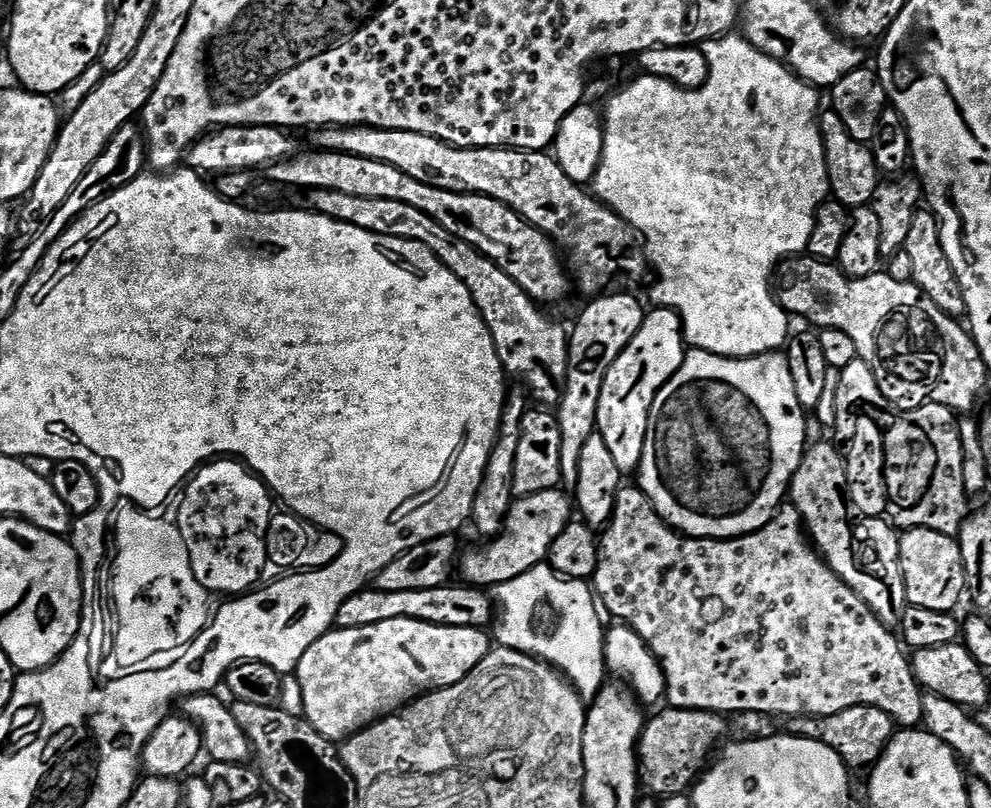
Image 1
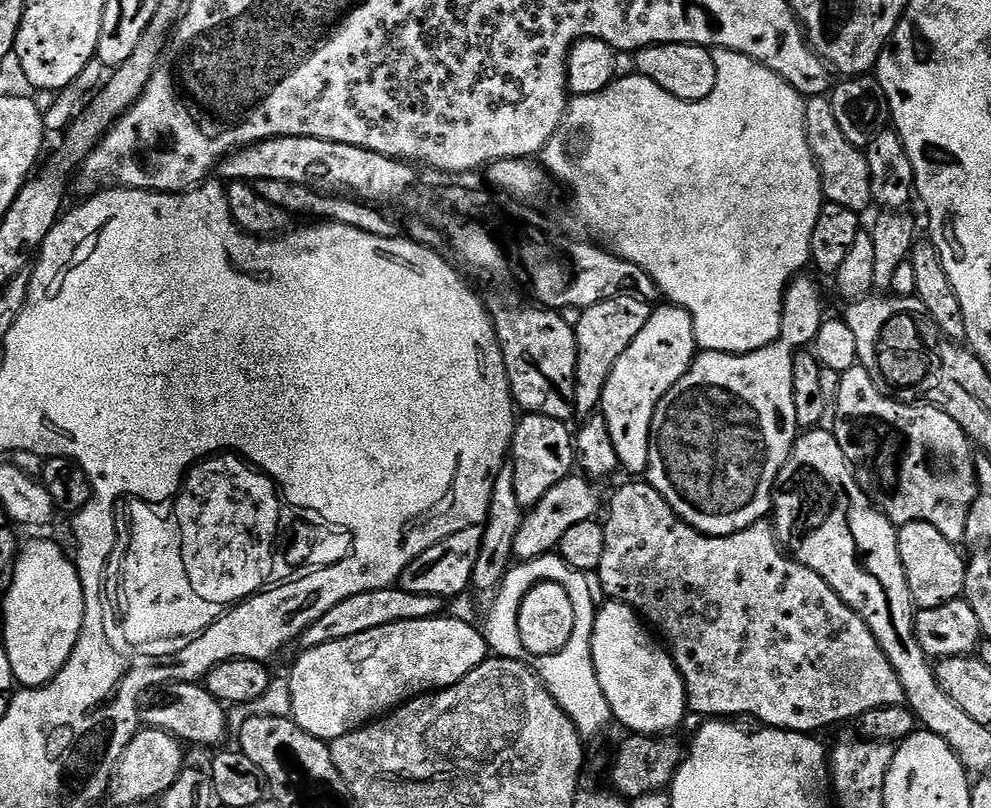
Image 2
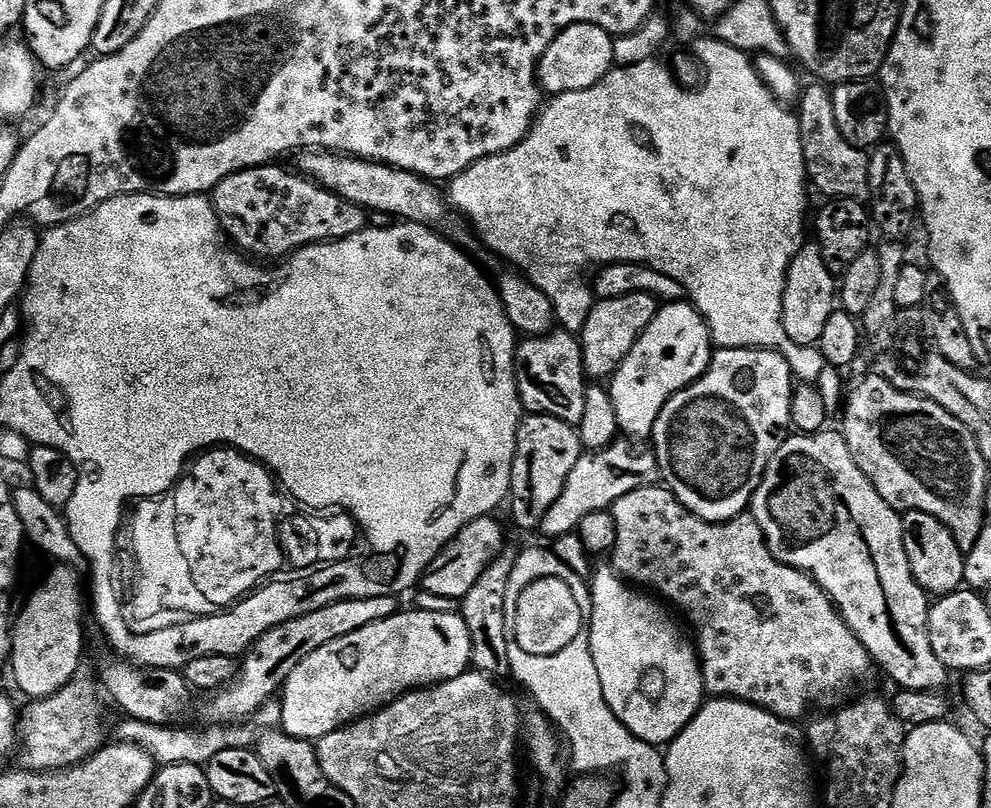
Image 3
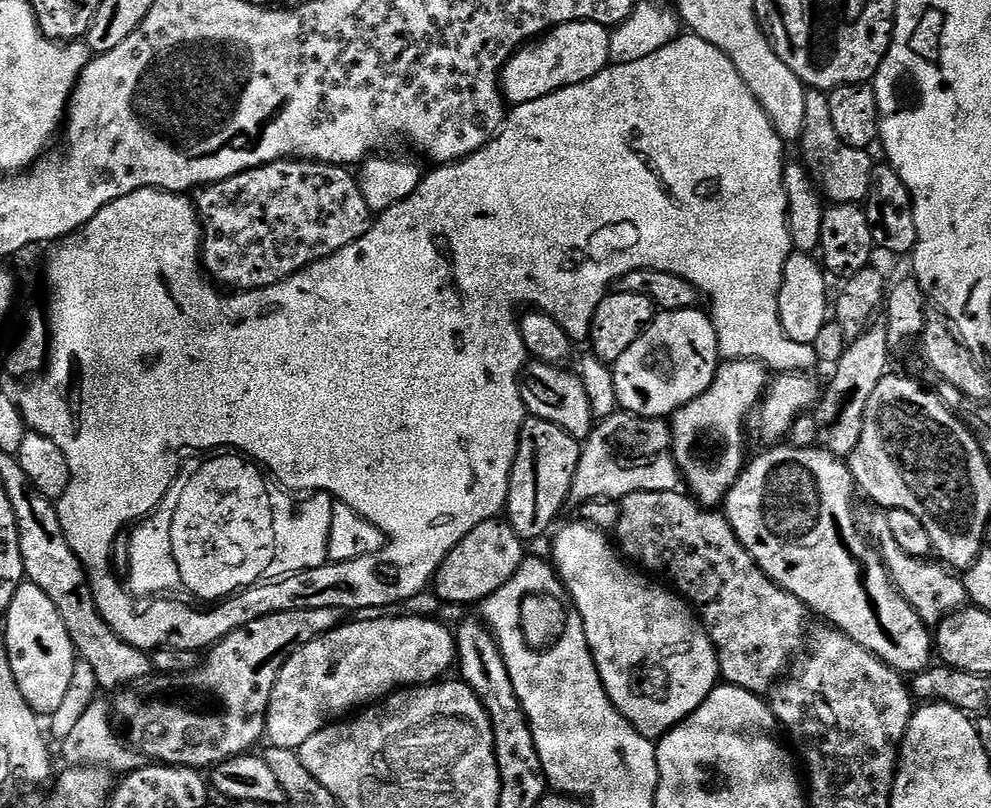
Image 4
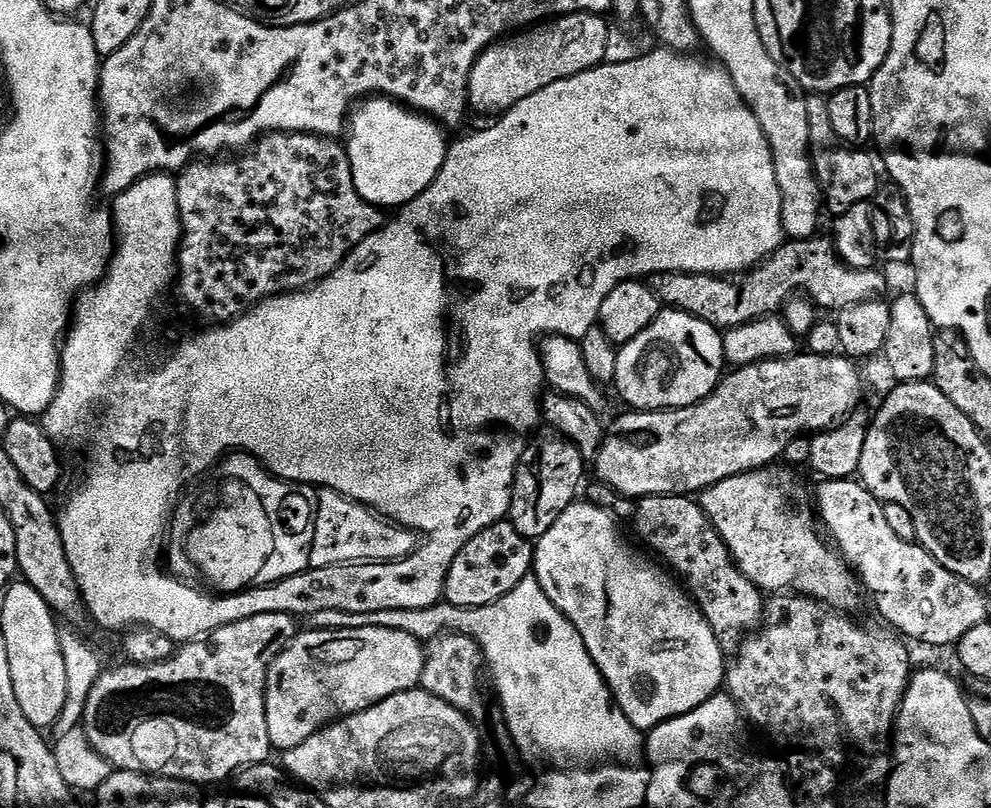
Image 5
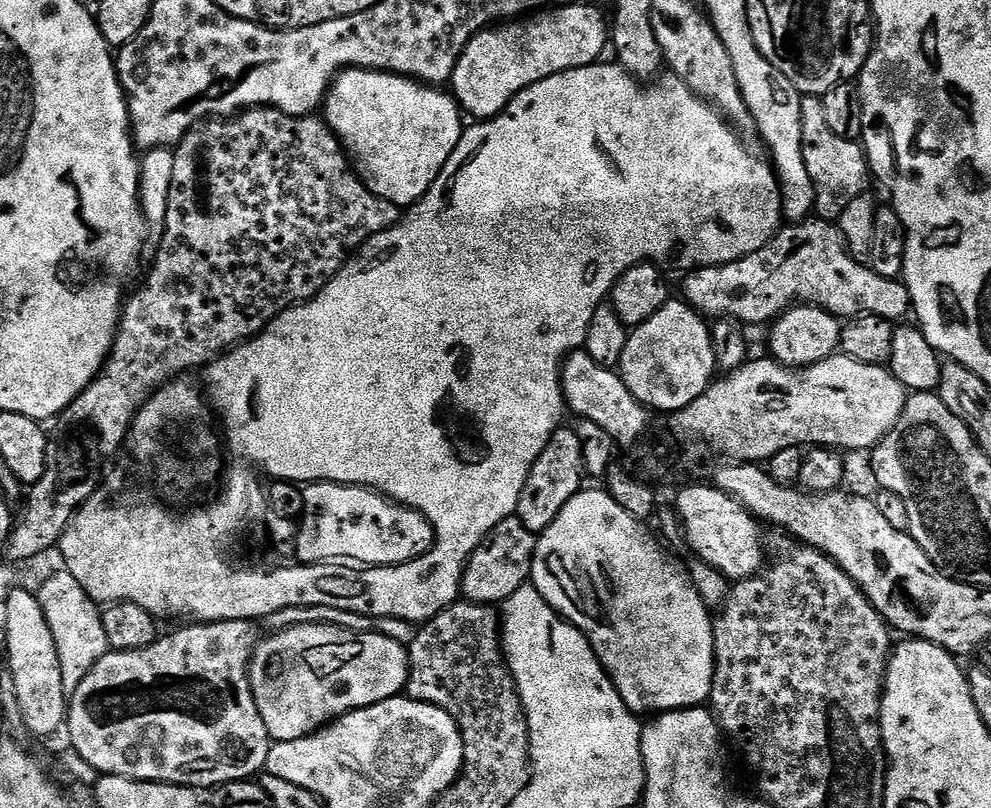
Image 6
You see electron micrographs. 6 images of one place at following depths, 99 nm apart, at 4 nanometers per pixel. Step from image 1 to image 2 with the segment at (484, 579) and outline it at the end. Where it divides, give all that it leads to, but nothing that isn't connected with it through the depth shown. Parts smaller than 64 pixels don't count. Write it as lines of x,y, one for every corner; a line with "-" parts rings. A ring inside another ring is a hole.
570,474
558,486
554,486
533,508
527,509
518,538
514,542
514,557
517,561
536,560
547,556
559,545
562,534
577,522
586,522
597,515
600,500
596,497
597,485
583,474

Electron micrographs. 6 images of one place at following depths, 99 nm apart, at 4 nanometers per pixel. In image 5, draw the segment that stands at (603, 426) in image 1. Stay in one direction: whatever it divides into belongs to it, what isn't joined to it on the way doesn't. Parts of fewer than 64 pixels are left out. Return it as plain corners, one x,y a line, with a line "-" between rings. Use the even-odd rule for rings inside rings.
661,310
654,322
650,322
650,326
646,326
646,330
638,334
638,338
619,349
614,388
620,391
620,396
628,403
629,409
638,412
662,412
670,408
688,408
699,400
705,400
720,384
725,372
724,337
721,329
685,312

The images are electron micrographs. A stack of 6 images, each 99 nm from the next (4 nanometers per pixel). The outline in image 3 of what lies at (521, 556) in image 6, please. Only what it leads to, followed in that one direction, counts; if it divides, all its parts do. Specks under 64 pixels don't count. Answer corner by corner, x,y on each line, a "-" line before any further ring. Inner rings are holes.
483,516
474,522
470,522
461,532
453,538
447,546
430,562
430,566
424,572
422,588
425,588
432,596
441,596
444,600
459,602
466,594
470,594
470,589
474,587
474,582
482,576
482,570
494,562
506,547
504,541
504,530
496,518

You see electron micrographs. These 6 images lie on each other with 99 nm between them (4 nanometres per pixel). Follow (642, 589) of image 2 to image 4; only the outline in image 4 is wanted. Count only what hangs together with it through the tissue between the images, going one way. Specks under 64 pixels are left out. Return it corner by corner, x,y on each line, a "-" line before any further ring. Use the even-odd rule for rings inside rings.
680,490
635,492
625,496
619,505
620,521
614,533
619,551
645,573
667,582
692,605
712,640
723,683
757,694
771,693
777,681
785,675
794,654
801,651
809,627
808,607
794,598
794,594
782,590
782,586
774,583
756,565
754,558
750,558
737,540
727,516
701,506
691,495

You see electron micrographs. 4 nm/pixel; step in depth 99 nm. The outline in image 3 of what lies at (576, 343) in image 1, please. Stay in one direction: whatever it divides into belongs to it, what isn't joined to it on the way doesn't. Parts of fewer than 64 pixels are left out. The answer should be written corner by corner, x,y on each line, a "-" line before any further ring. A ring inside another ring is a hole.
626,294
622,298
596,300
586,318
586,326
578,334
584,370
593,381
604,382
616,375
626,354
634,350
638,338
656,316
658,302
650,294

